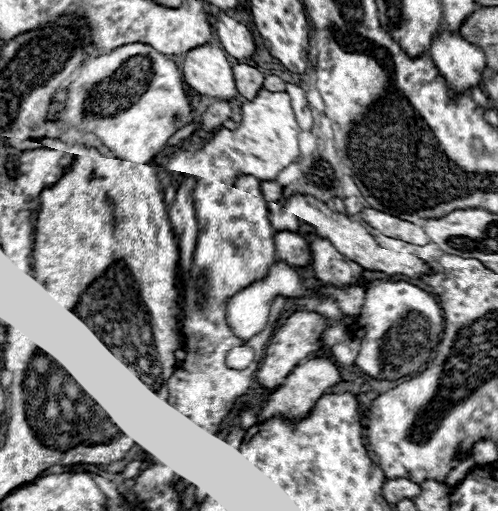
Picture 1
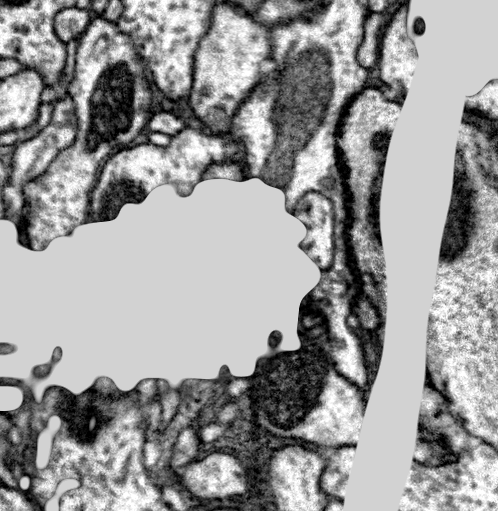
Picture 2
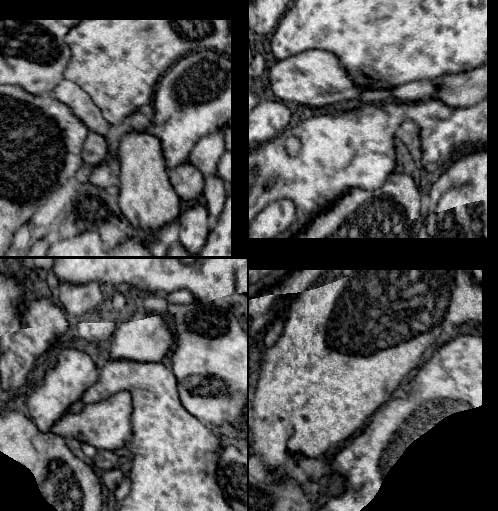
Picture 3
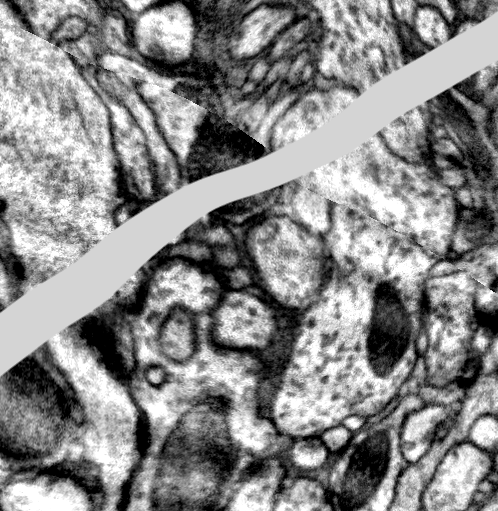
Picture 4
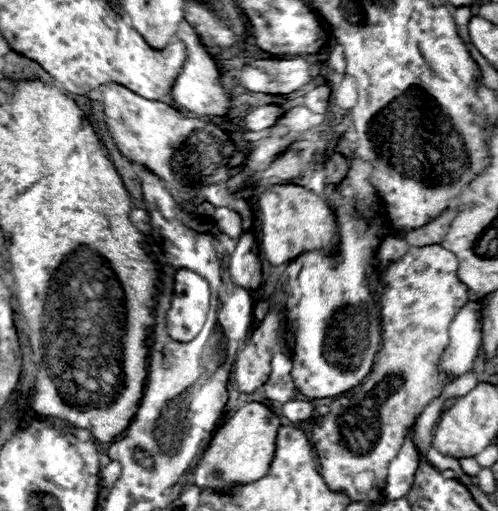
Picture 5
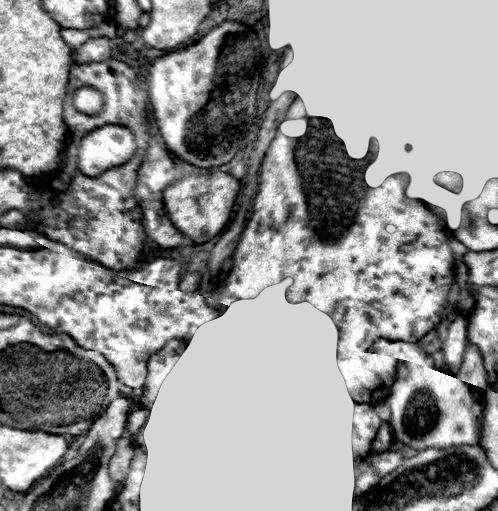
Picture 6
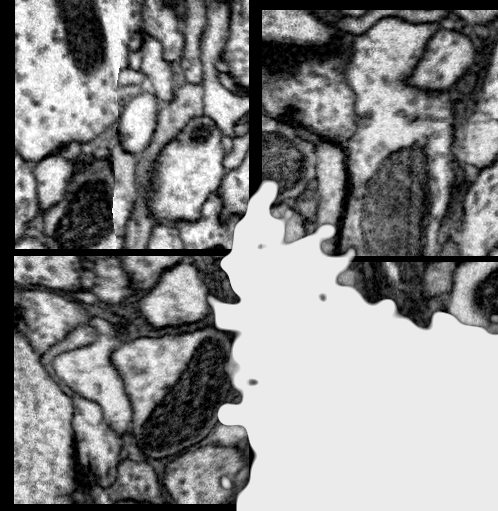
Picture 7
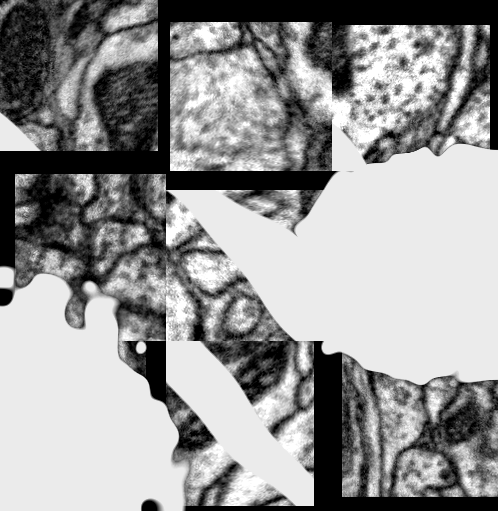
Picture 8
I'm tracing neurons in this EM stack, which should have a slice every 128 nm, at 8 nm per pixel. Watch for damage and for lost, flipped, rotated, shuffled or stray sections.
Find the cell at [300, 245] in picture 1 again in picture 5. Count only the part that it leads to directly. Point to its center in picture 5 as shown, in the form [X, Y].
[245, 265]

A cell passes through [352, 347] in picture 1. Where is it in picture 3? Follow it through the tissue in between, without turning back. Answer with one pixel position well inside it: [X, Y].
[257, 66]

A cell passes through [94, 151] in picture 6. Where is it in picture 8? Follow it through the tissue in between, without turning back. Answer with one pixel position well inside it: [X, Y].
[245, 313]

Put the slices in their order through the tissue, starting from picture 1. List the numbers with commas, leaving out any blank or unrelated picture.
1, 3, 5, 2, 4, 7, 8, 6

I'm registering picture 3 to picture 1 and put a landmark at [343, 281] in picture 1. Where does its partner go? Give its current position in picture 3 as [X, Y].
[192, 161]

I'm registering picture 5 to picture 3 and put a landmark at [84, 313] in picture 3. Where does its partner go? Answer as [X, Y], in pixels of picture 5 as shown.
[244, 112]

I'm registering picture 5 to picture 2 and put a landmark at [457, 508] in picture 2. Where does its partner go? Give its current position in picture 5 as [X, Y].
[93, 34]

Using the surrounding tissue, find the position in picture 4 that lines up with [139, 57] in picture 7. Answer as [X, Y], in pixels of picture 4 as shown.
[422, 377]

